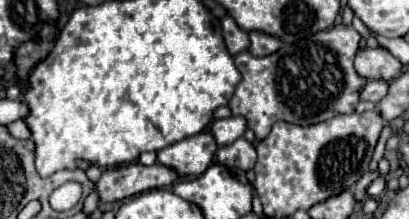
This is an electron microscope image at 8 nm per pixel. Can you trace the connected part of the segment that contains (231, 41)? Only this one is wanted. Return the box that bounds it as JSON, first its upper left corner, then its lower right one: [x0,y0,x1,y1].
[219,16,247,56]

